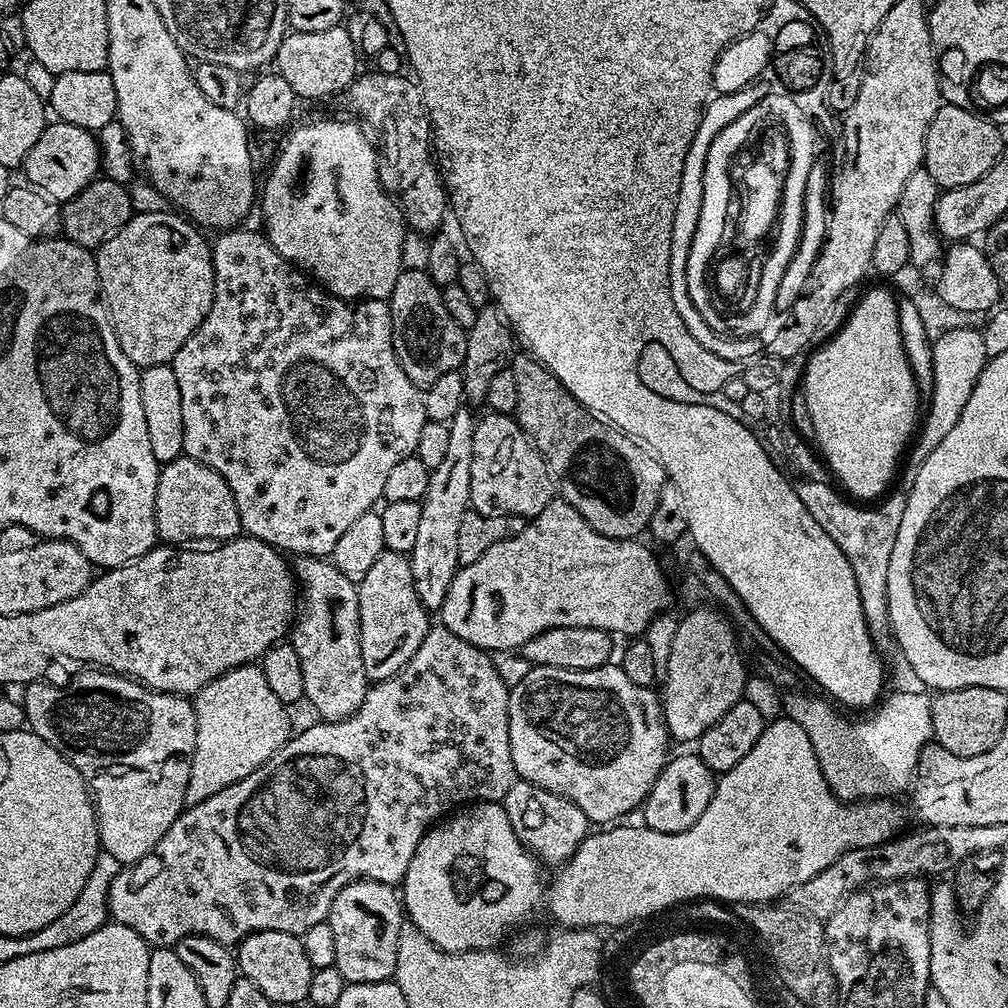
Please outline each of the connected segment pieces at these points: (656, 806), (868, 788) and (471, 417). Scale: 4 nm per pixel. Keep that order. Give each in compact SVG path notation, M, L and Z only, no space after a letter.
M699 754L673 755L643 802L643 827L662 834L678 834L690 830L690 826L702 818L706 806L710 806L710 798L716 793L716 781L717 777L708 769L706 762L702 762Z
M919 691L896 692L893 696L885 695L879 701L875 711L871 713L872 720L860 720L857 724L843 720L835 712L837 709L827 699L819 700L816 696L785 695L784 712L787 719L798 722L798 726L806 730L806 735L810 738L810 746L814 746L818 766L826 778L828 788L836 795L836 799L841 802L860 802L865 793L892 792L893 789L901 788L912 767L921 764L923 756L920 755L923 754L928 740L930 744L933 739L932 696L927 691Z
M460 408L458 414L454 414L454 418L447 421L450 443L446 458L437 468L431 469L430 486L424 499L420 501L422 519L418 525L418 538L412 547L410 559L420 600L429 610L438 610L444 605L450 582L458 571L458 522L462 520L462 514L470 508L470 462L478 419L477 413L472 413L470 408Z

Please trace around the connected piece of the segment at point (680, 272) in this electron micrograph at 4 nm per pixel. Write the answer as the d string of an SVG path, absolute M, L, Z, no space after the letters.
M753 83L732 93L715 95L711 97L704 107L702 122L699 123L698 131L690 144L689 153L686 154L685 165L682 168L682 181L678 190L677 205L674 208L673 233L670 238L670 296L673 299L674 307L681 315L690 335L697 339L706 350L709 350L716 357L726 358L727 361L746 362L755 359L759 351L762 352L764 342L761 337L725 337L695 309L690 300L689 286L686 283L686 266L689 262L690 248L693 246L694 234L697 233L698 219L702 210L702 195L705 185L705 164L706 155L710 150L710 143L717 137L721 130L725 129L730 122L744 114L761 100L764 89L761 83Z

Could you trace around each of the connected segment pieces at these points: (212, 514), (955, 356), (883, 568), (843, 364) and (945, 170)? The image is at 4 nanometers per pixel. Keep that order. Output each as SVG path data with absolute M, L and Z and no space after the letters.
M172 460L160 469L156 491L156 535L161 541L184 546L187 540L227 542L241 535L240 515L223 478L196 460Z
M976 326L974 328L954 328L946 331L939 339L936 338L932 342L932 350L933 390L931 396L927 397L926 400L928 413L925 416L923 413L922 423L919 425L918 435L914 440L914 448L916 444L916 457L914 460L917 465L926 462L930 450L934 450L934 446L938 446L938 442L942 442L942 438L946 438L946 434L950 434L950 430L954 430L954 426L958 426L958 418L962 418L962 410L966 410L966 402L970 402L970 394L974 390L985 364L990 359L986 354L986 346L982 346L980 328Z
M903 491L894 492L880 502L885 502L885 504L877 503L875 506L865 506L863 503L853 502L848 498L839 498L830 507L814 511L814 522L818 522L818 526L822 526L846 554L859 584L860 597L864 602L865 609L868 610L872 610L872 608L884 610L888 607L890 554L894 550L896 531L908 501L907 495Z
M884 288L870 289L857 302L856 309L849 314L840 333L829 344L822 345L820 349L817 347L807 357L808 369L804 372L802 391L806 398L806 410L810 410L810 422L814 422L819 455L830 469L831 475L833 472L840 479L839 487L844 487L849 492L845 492L849 497L860 502L875 501L889 491L888 483L896 472L896 463L899 462L904 447L907 444L909 447L918 428L916 407L919 404L921 407L922 397L917 392L914 374L906 350L903 349L897 301L897 297L892 297Z
M941 103L926 130L922 167L941 190L978 182L978 178L982 178L982 174L986 174L1005 151L1000 132L997 125L970 110L962 110L962 106Z

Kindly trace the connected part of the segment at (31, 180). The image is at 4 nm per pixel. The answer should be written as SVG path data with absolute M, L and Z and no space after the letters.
M52 122L43 134L30 146L22 165L22 173L29 185L39 188L50 198L61 202L72 200L82 189L97 179L100 172L100 151L98 140L91 132L63 122Z

